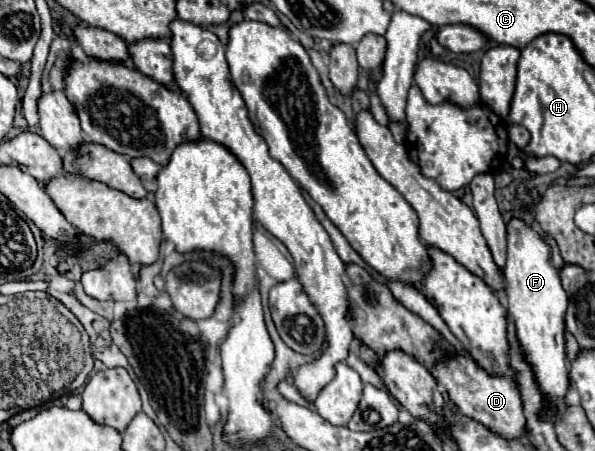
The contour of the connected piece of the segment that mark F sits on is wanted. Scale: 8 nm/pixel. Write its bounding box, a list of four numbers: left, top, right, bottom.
[503,217,571,411]

